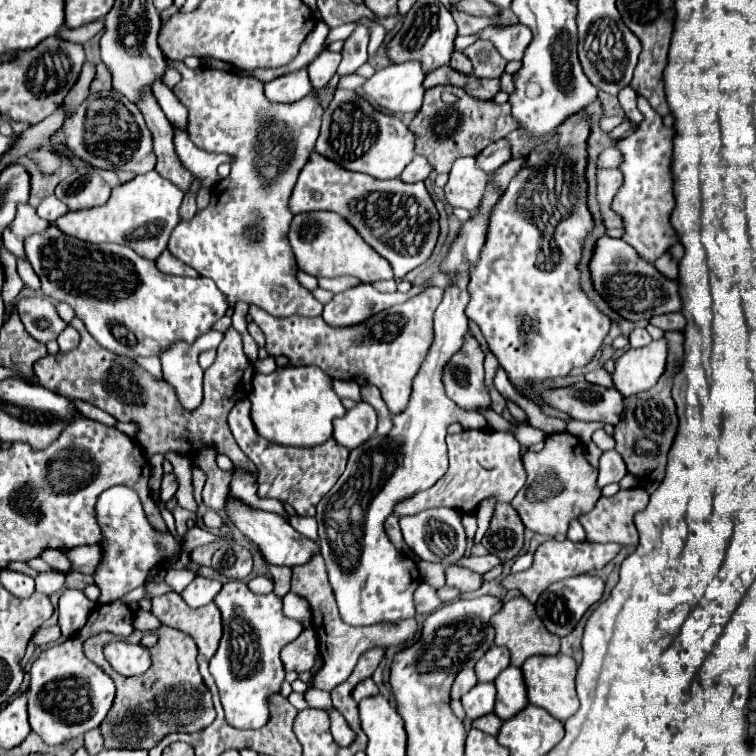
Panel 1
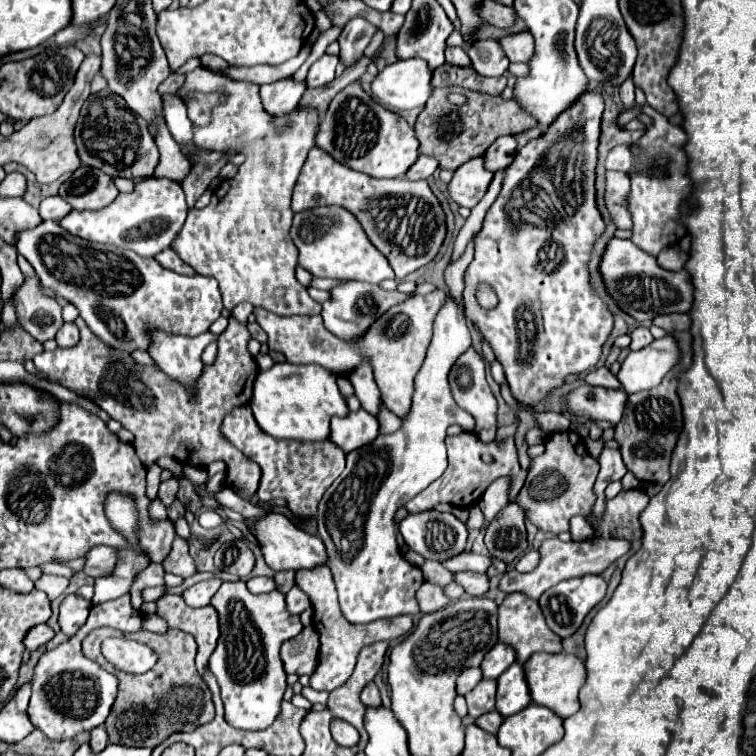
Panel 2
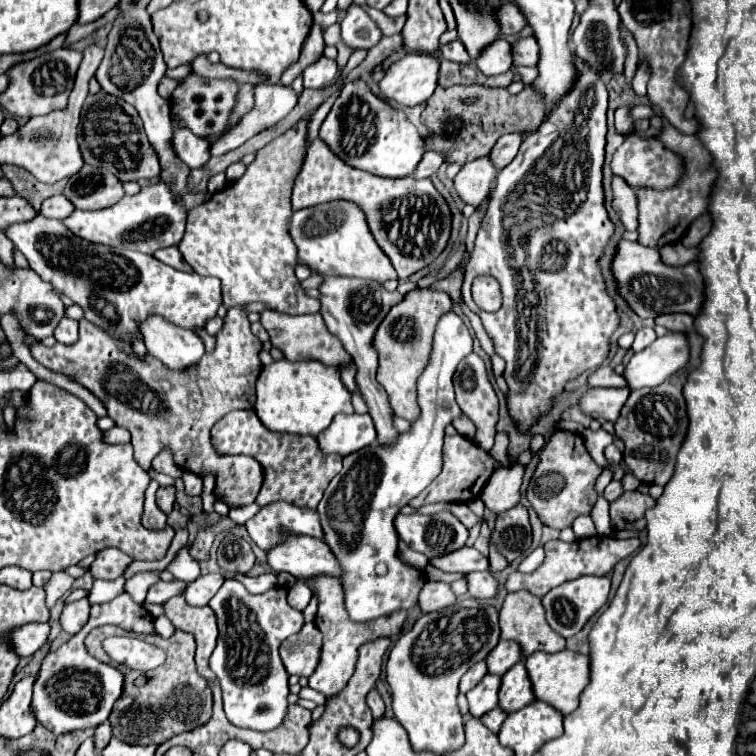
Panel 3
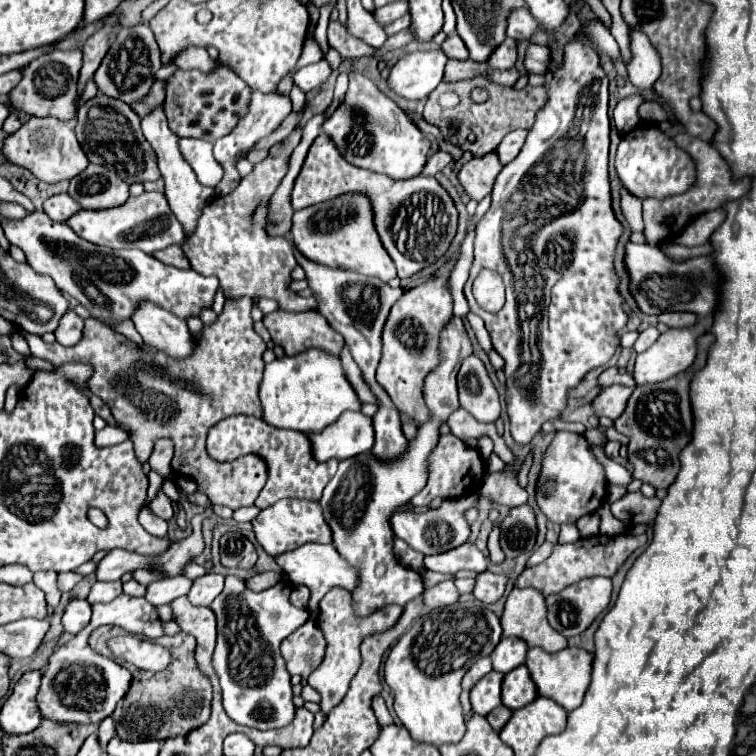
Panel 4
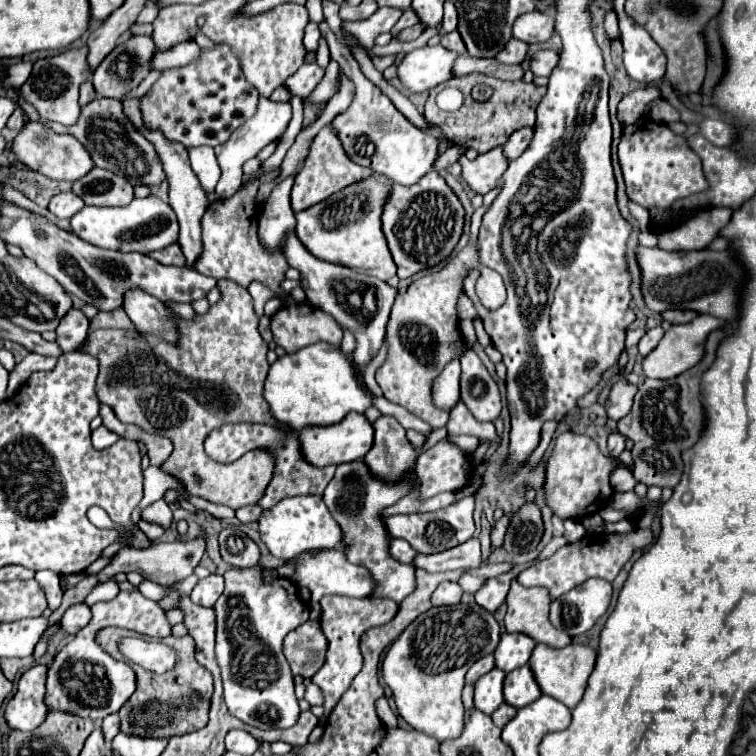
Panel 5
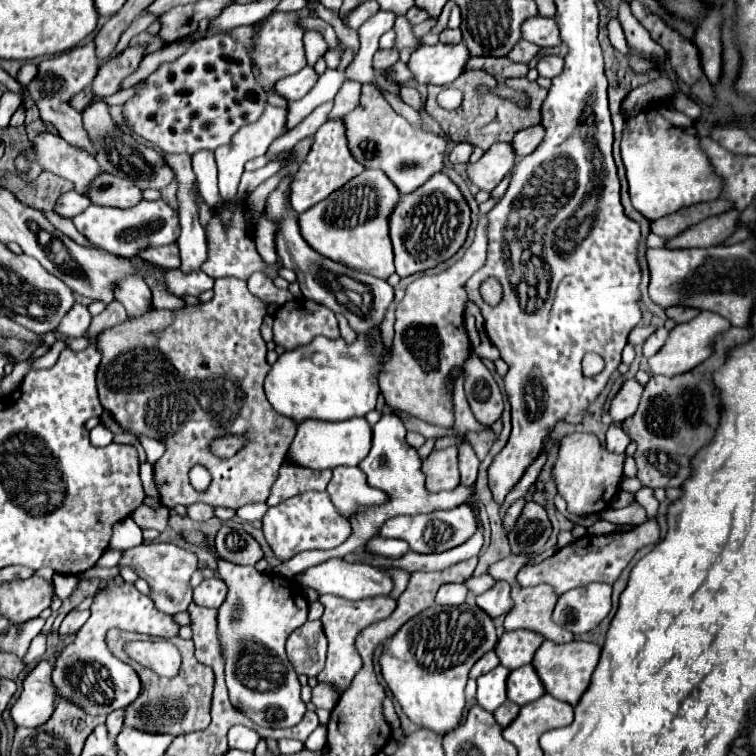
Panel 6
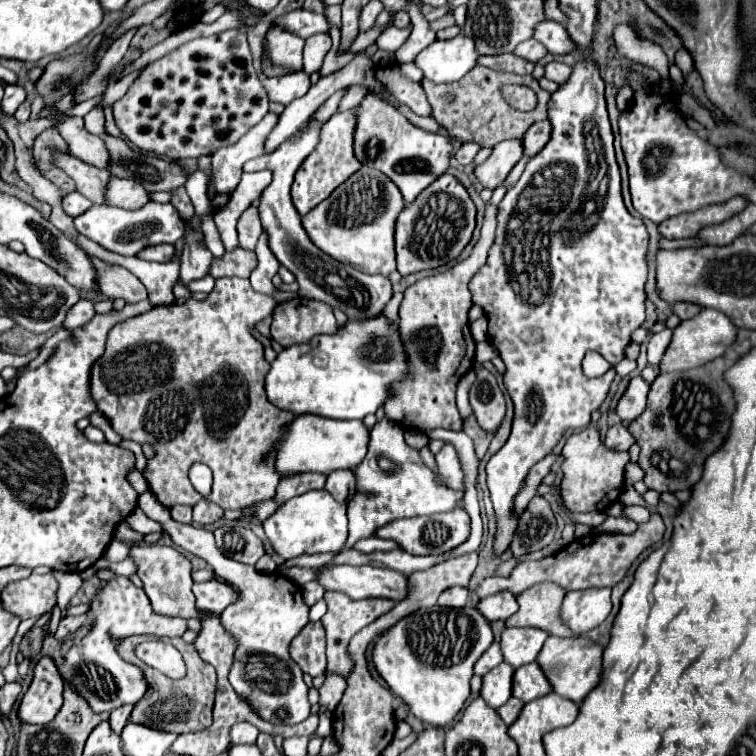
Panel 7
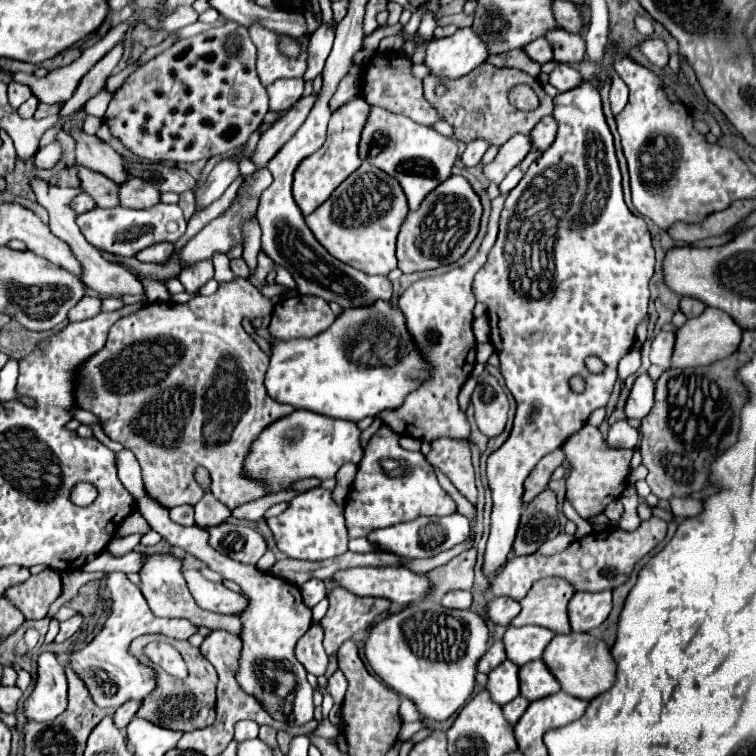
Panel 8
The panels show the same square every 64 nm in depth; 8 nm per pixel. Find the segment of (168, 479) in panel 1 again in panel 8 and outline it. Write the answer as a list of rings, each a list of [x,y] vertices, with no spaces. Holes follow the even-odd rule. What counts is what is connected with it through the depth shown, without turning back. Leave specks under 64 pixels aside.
[[[132,512],[132,516],[128,516],[120,528],[116,530],[116,536],[128,536],[128,534],[146,534],[150,532],[150,524],[144,520],[144,516],[140,516],[140,512]]]

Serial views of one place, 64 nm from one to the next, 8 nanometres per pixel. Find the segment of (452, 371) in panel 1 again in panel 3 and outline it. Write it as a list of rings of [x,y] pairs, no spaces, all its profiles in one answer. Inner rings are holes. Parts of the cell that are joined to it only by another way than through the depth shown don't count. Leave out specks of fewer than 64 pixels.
[[[468,354],[454,374],[454,390],[456,390],[456,402],[462,408],[462,412],[476,424],[476,436],[474,442],[480,444],[480,448],[490,450],[494,444],[496,434],[496,422],[498,422],[498,398],[496,392],[486,376],[486,366],[478,354]]]

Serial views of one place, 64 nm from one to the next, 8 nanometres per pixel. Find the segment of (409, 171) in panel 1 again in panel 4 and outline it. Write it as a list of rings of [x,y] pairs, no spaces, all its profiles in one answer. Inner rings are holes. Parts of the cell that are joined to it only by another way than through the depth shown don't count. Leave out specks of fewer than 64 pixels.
[[[438,150],[438,152],[434,152],[430,158],[428,158],[428,162],[424,164],[424,170],[422,170],[422,176],[434,176],[436,172],[440,172],[444,166],[448,166],[452,162],[452,156],[448,154],[448,152],[442,152],[442,150]]]

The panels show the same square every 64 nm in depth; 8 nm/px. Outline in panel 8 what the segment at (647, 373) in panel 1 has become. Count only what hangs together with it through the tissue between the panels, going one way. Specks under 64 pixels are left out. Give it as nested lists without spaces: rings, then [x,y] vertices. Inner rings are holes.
[[[706,308],[700,316],[690,318],[682,328],[676,330],[676,344],[670,358],[670,368],[696,368],[708,366],[728,354],[732,354],[742,338],[742,328],[732,322],[726,312],[718,308]]]

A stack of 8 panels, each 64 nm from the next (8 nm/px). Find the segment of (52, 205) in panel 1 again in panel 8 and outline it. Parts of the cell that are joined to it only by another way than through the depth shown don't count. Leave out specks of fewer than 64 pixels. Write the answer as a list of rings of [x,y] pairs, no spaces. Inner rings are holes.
[[[78,194],[74,200],[72,200],[72,204],[70,204],[70,208],[76,212],[76,214],[84,214],[84,212],[88,212],[88,210],[92,210],[96,204],[94,204],[94,200],[88,196],[88,194]]]

